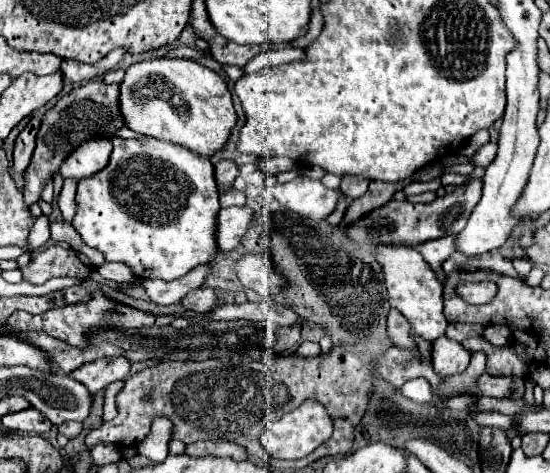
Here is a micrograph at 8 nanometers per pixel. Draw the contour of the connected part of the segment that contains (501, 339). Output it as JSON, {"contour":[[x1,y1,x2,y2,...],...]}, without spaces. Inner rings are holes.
{"contour":[[505,325,487,326,483,332,483,337,495,346,509,345,512,341,511,332]]}

